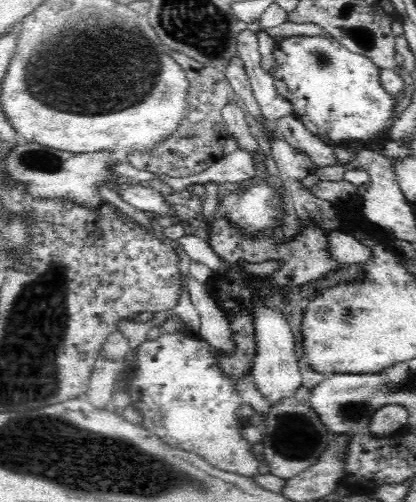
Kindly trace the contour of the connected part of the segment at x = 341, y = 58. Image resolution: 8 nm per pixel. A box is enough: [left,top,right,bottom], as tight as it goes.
[270,36,396,146]

